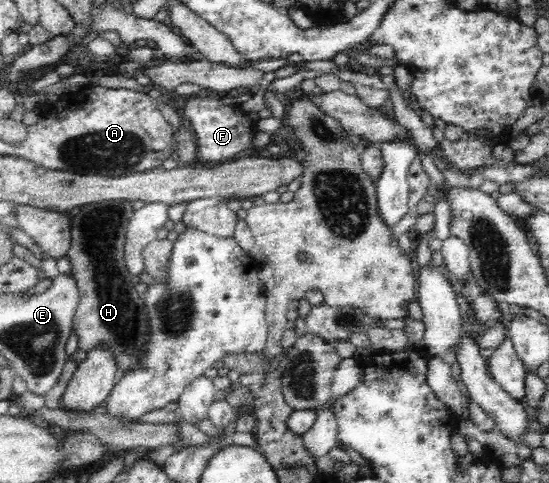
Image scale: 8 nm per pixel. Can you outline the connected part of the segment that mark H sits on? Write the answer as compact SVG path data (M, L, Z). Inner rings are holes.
M107 199L81 207L82 211L72 217L72 243L66 255L78 286L74 333L79 349L87 353L99 348L108 350L116 360L116 372L123 377L137 371L145 361L152 332L147 304L136 291L125 266L125 237L135 212L132 202Z

